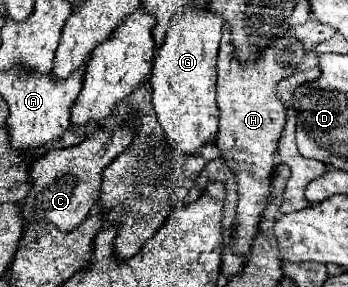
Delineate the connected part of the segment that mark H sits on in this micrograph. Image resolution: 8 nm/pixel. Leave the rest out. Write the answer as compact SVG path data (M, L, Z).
M226 23L222 29L218 51L218 149L222 151L228 167L238 177L238 211L236 211L236 251L246 257L252 239L258 233L262 211L268 205L270 179L276 167L278 139L286 123L286 107L276 95L276 85L294 75L304 61L306 47L296 37L296 29L286 31L274 45L268 45L254 61L240 61L232 47L232 29Z

